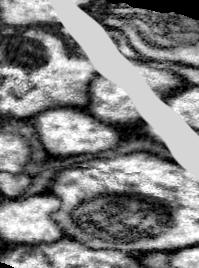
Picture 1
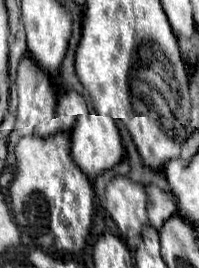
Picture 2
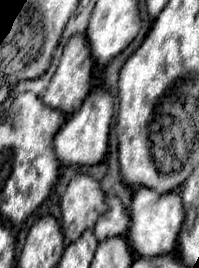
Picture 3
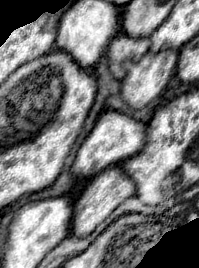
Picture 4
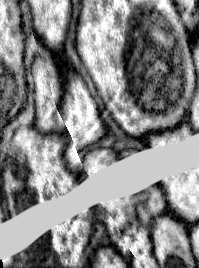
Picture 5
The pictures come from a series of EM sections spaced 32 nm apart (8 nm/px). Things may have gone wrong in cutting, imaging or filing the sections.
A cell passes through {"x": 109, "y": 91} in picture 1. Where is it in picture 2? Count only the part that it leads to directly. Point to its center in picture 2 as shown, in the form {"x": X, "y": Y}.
{"x": 36, "y": 99}

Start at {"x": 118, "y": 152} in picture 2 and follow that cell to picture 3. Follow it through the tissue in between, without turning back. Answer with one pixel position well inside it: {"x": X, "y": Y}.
{"x": 82, "y": 140}

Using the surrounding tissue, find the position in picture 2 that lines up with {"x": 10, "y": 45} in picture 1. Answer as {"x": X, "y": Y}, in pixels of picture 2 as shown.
{"x": 36, "y": 232}

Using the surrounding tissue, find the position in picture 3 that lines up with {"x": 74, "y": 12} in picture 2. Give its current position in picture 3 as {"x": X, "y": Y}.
{"x": 142, "y": 25}

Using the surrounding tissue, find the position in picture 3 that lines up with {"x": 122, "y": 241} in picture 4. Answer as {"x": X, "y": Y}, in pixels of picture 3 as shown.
{"x": 33, "y": 47}

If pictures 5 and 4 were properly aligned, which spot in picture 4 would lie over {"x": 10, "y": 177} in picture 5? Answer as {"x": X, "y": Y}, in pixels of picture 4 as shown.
{"x": 188, "y": 178}

